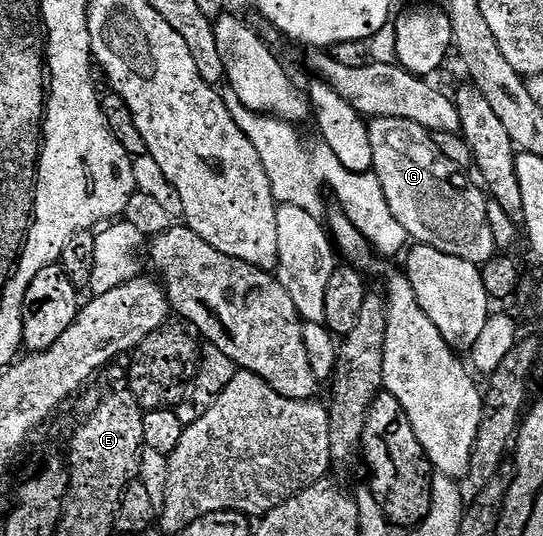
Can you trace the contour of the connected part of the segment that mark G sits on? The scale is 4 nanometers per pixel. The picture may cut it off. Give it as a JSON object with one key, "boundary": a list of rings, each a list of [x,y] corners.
{"boundary":[[[391,117],[373,118],[368,126],[374,164],[372,171],[380,179],[380,187],[384,187],[384,199],[388,199],[388,207],[396,223],[404,227],[407,238],[419,245],[436,247],[436,251],[444,251],[444,255],[456,255],[456,259],[464,259],[479,267],[496,256],[492,227],[488,227],[487,194],[477,184],[474,186],[466,178],[465,172],[456,171],[450,161],[440,155],[430,130],[420,127],[420,123]]]}

